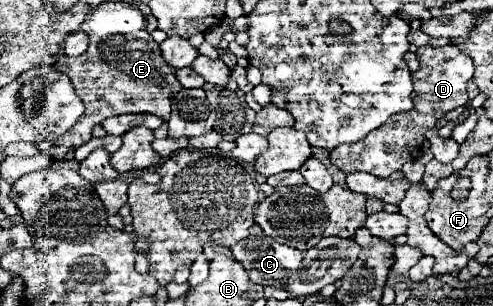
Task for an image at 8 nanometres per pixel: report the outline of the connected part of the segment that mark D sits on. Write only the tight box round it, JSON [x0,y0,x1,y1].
[330,43,474,177]

